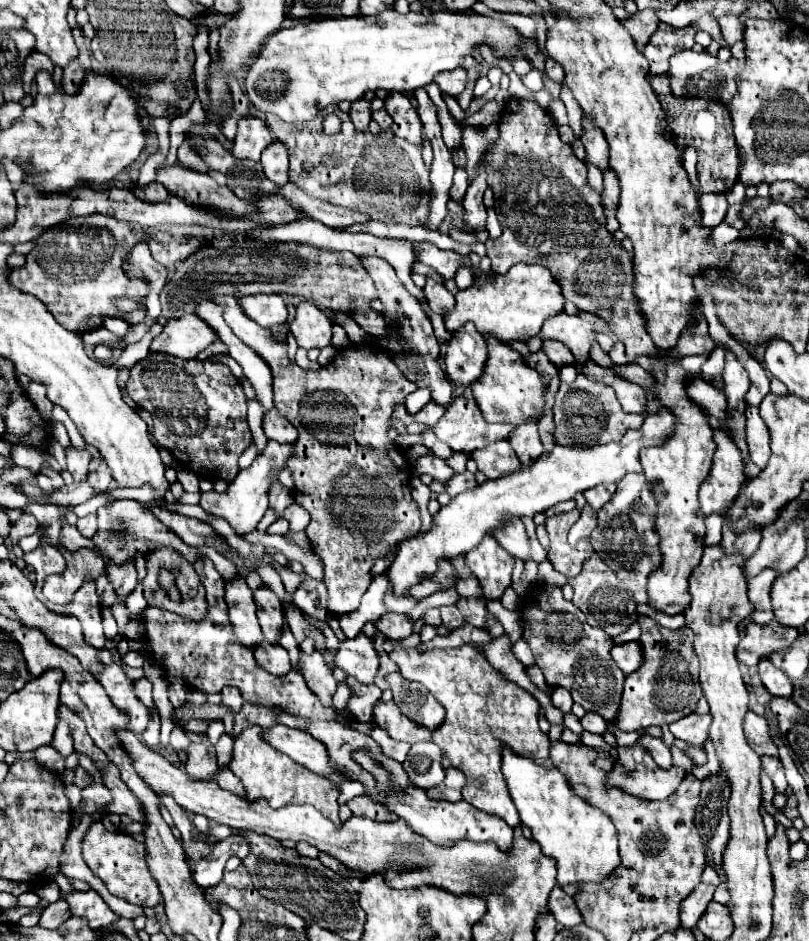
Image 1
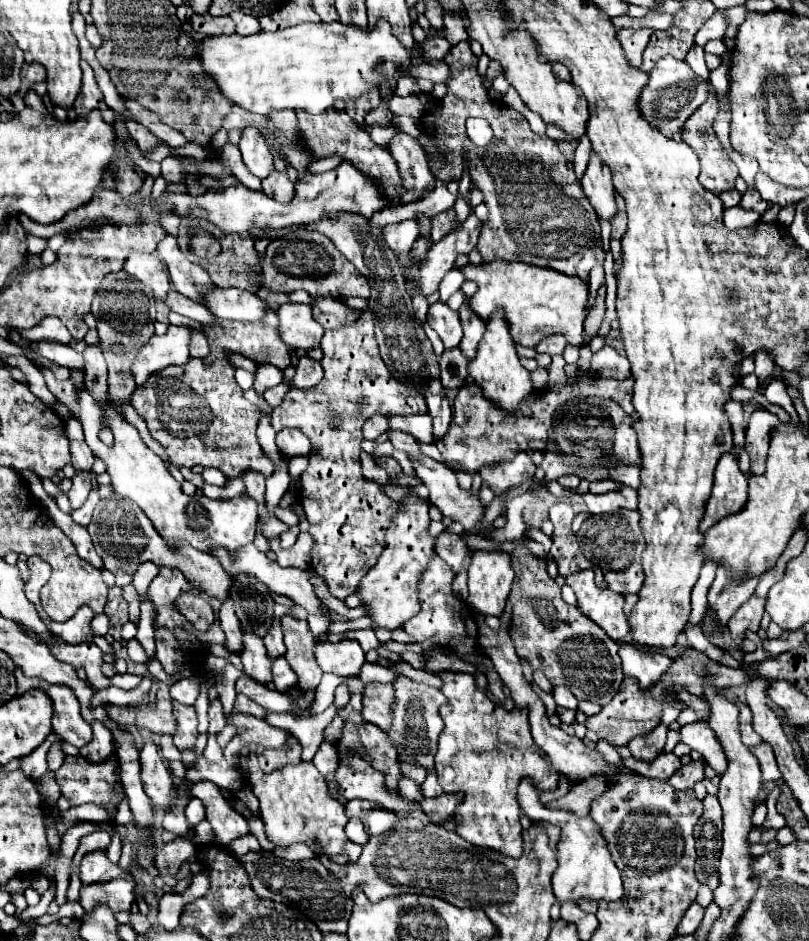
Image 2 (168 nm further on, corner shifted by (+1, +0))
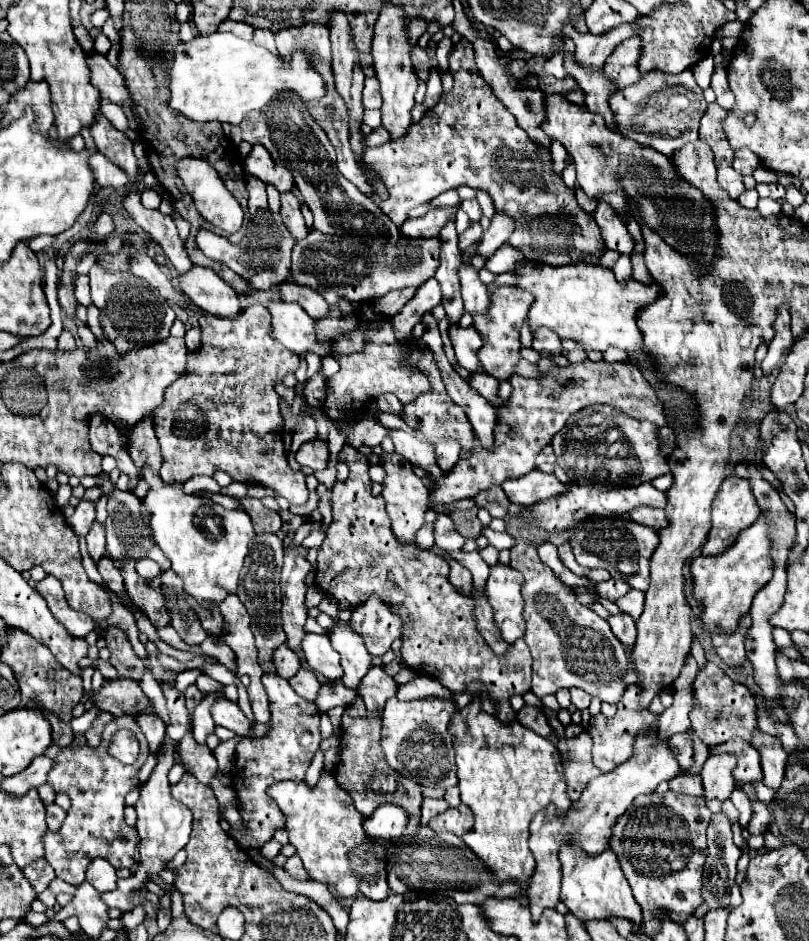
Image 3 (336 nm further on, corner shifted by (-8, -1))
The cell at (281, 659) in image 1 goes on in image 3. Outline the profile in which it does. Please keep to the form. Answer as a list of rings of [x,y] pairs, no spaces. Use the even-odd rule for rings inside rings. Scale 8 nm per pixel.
[[[303,668],[299,670],[297,676],[293,676],[293,678],[289,680],[289,684],[293,686],[293,690],[295,690],[299,696],[303,696],[303,698],[309,700],[309,702],[315,702],[317,694],[319,694],[319,688],[321,688],[319,678],[317,678],[311,670],[303,670]]]

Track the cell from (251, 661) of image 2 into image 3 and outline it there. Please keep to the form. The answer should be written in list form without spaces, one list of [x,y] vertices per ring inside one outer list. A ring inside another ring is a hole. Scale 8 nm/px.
[[[265,674],[263,686],[269,694],[269,710],[271,720],[269,732],[259,740],[239,740],[235,750],[235,766],[231,770],[233,778],[233,790],[237,792],[239,800],[239,812],[243,818],[245,830],[231,830],[231,836],[237,840],[237,844],[245,850],[261,848],[265,842],[273,838],[273,832],[286,829],[286,819],[279,806],[267,796],[267,788],[281,780],[305,780],[305,770],[309,768],[315,752],[321,744],[319,734],[319,718],[321,712],[313,702],[303,700],[295,694],[295,690],[289,686],[287,680],[283,680],[279,674]]]

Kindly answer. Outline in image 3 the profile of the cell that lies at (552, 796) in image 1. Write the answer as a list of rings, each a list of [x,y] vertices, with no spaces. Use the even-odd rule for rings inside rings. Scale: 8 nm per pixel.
[[[573,844],[561,846],[559,850],[561,862],[561,902],[569,908],[573,916],[579,920],[609,920],[611,916],[625,918],[629,922],[641,922],[641,906],[635,902],[631,894],[631,886],[621,872],[619,860],[611,848],[607,848],[599,856],[585,856],[585,852]]]

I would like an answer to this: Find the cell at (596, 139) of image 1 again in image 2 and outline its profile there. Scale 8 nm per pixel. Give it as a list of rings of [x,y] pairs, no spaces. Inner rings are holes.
[[[590,155],[590,163],[580,179],[582,189],[590,203],[594,205],[596,213],[604,219],[612,219],[616,213],[616,203],[614,203],[614,185],[610,179],[610,169],[598,159],[598,155]]]

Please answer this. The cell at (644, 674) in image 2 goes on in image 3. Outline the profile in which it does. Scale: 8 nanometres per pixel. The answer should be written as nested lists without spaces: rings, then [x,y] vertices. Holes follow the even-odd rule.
[[[709,662],[707,668],[699,670],[695,678],[695,706],[691,710],[691,726],[705,746],[723,744],[735,736],[751,740],[753,732],[757,730],[755,710],[757,702],[751,692],[743,684],[733,682],[729,676],[725,676],[717,664]]]

